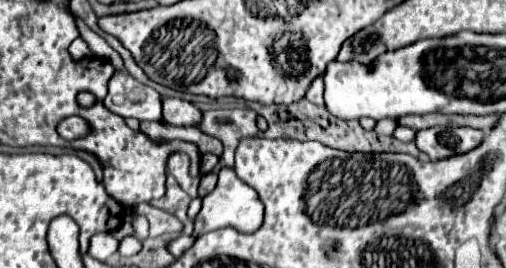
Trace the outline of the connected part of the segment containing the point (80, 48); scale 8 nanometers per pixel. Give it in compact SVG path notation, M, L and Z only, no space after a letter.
M80 36L69 45L69 53L73 55L73 59L81 59L81 57L85 57L85 55L93 55L93 53L89 51L87 43L85 43Z

